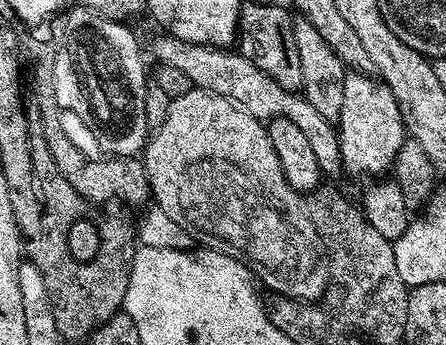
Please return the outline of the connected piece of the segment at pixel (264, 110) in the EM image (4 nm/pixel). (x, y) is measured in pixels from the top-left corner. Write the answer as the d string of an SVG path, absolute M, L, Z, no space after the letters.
M162 34L153 43L153 53L158 64L178 68L187 75L190 86L205 89L208 93L219 95L247 111L247 115L257 118L262 123L268 123L275 117L286 117L303 131L307 143L311 143L311 151L315 151L315 159L319 159L319 167L326 178L342 176L341 148L337 142L337 130L311 103L305 101L300 92L284 89L275 83L259 67L251 63L240 52L231 49L219 49L213 45L187 43L178 37Z

